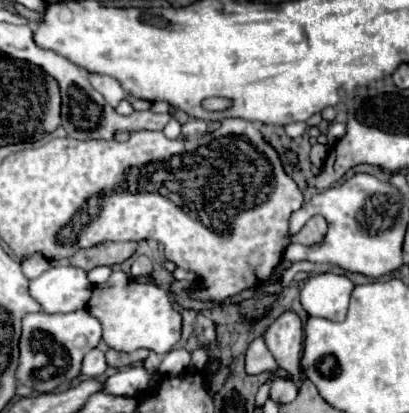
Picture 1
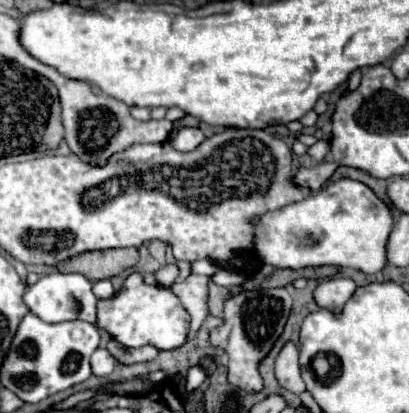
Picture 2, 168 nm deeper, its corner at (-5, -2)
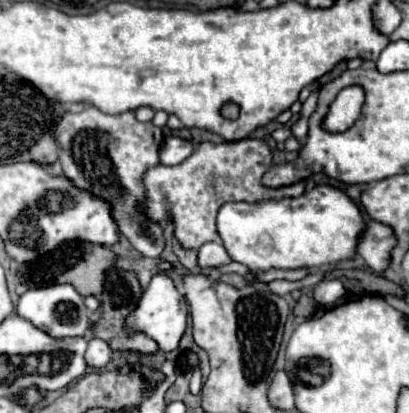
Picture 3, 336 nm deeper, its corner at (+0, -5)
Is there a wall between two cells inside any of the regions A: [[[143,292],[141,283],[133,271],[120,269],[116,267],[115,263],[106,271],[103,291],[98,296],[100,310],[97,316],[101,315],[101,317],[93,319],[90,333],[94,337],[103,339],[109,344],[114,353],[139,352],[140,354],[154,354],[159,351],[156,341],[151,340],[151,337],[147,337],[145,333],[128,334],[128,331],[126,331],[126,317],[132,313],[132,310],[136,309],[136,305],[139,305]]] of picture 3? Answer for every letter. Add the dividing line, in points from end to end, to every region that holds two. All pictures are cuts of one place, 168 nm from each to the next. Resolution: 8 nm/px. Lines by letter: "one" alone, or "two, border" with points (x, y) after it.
A: one

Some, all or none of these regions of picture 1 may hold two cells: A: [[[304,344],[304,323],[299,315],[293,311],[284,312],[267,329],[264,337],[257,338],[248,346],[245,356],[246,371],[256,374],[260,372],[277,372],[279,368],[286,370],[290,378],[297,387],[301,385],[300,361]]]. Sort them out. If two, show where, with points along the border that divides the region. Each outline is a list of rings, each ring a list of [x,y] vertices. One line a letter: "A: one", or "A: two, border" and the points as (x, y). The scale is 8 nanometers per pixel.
A: two, border (264, 337), (263, 341), (279, 367)

